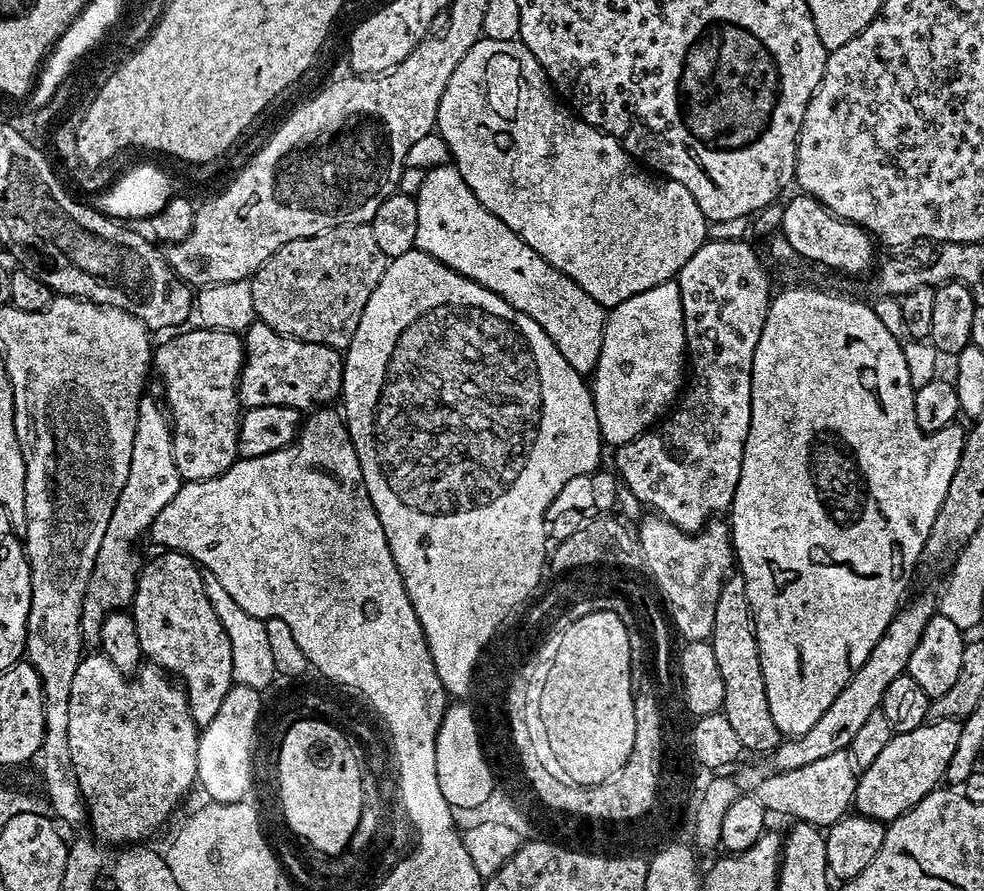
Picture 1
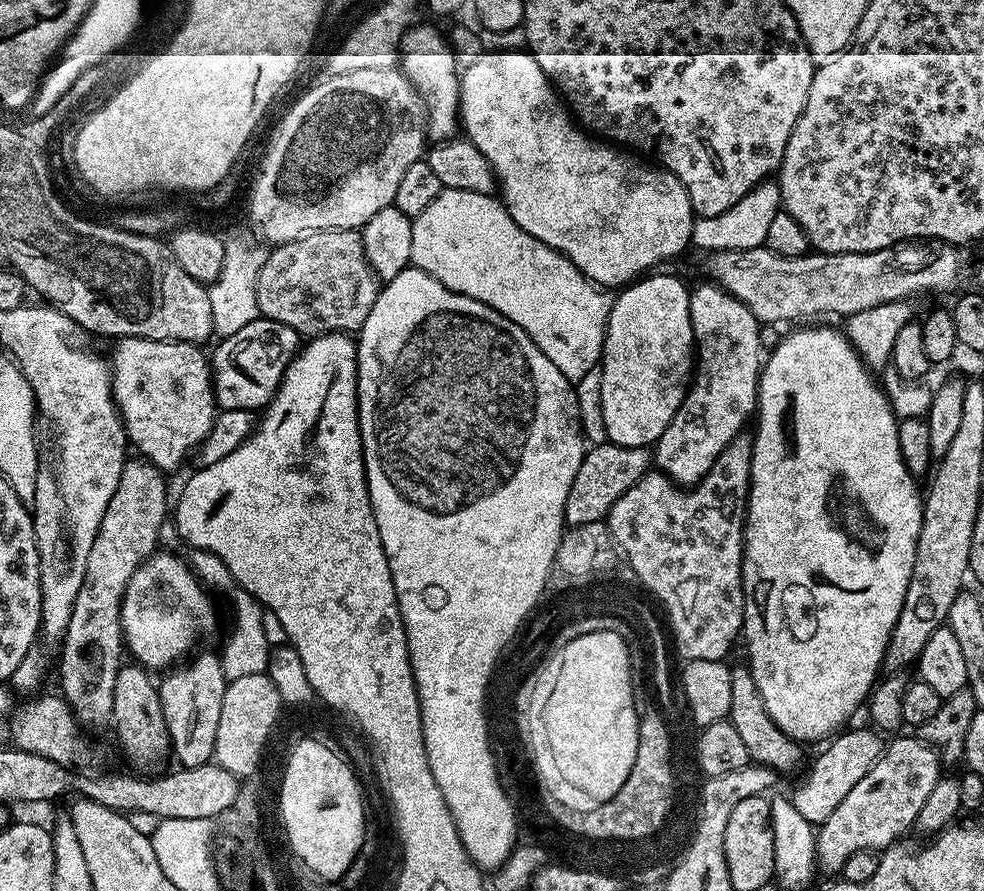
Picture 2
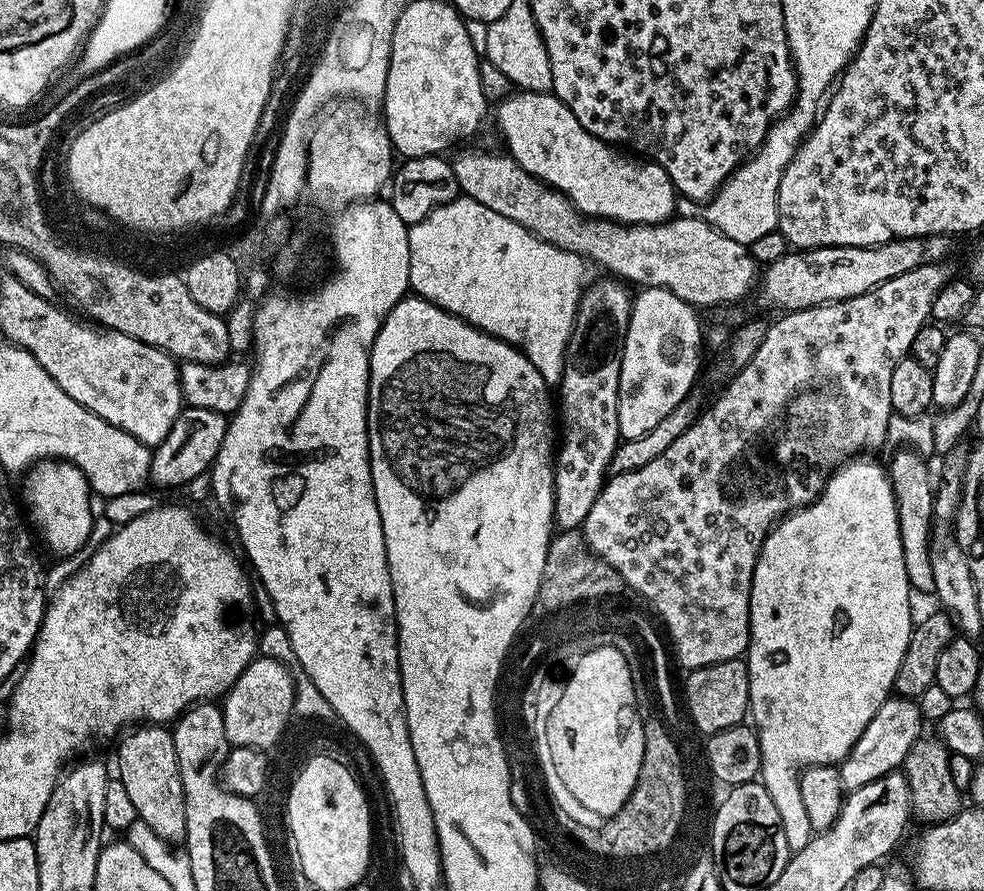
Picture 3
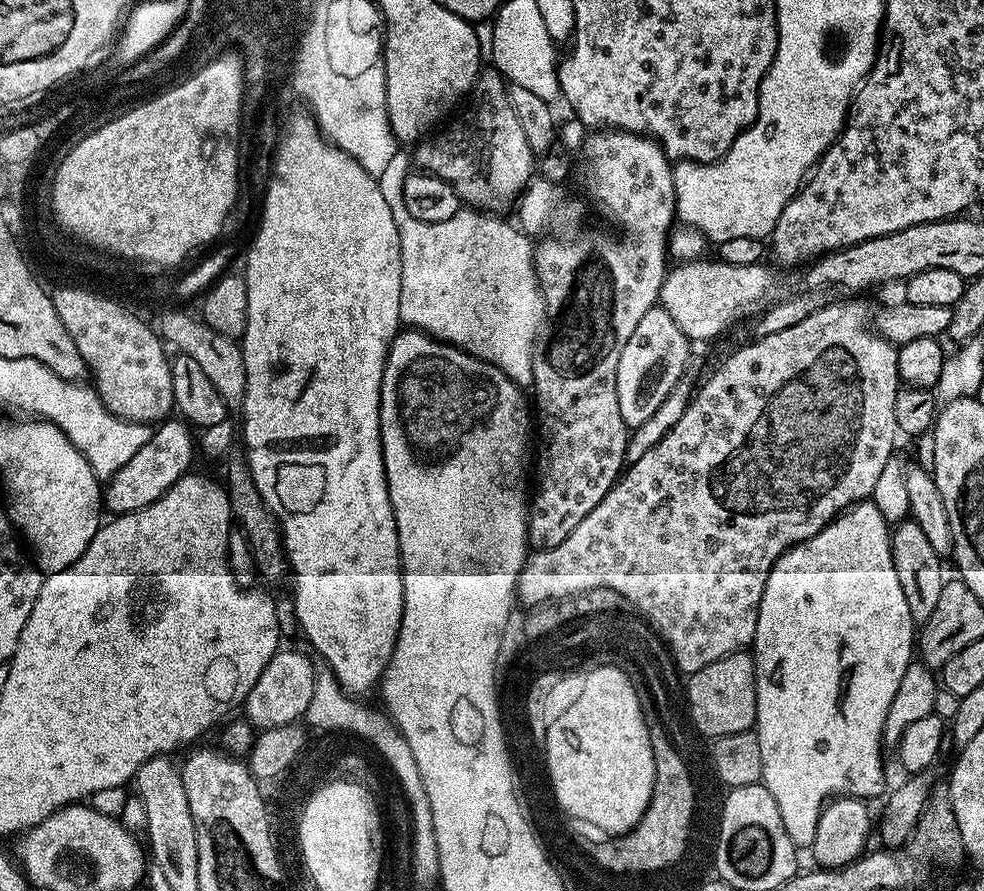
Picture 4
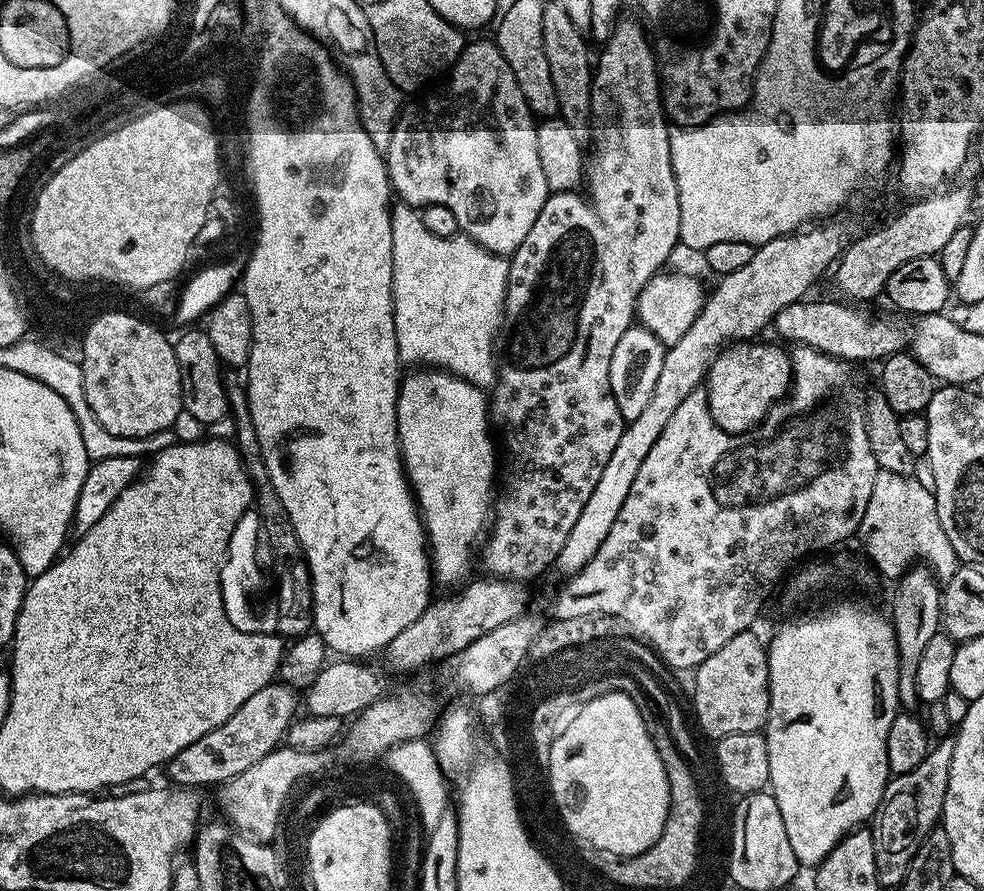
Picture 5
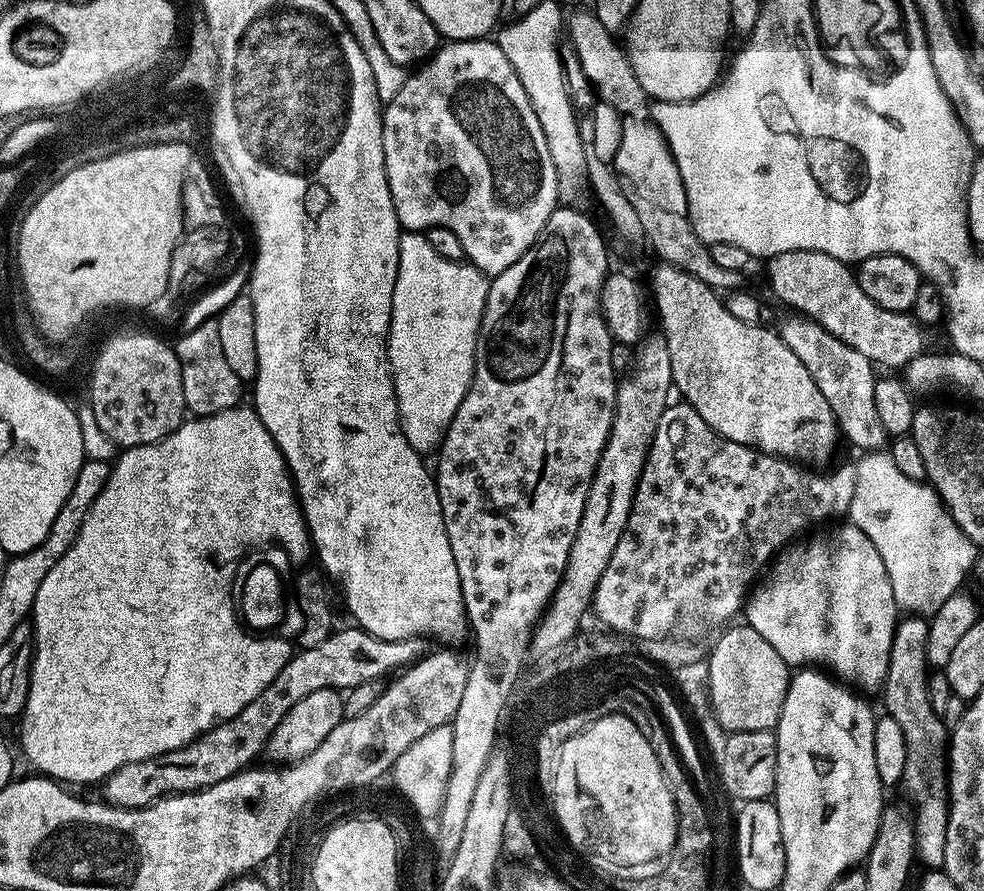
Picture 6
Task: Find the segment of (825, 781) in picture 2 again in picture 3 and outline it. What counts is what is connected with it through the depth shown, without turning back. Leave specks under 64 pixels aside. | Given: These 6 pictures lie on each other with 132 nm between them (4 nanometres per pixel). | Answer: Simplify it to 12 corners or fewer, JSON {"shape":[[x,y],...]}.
{"shape":[[889,695],[838,765],[845,793],[903,765],[920,705]]}

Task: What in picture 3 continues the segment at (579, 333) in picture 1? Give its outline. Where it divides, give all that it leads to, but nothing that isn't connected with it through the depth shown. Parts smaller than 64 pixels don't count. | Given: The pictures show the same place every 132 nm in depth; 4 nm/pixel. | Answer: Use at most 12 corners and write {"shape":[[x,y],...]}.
{"shape":[[463,194],[408,287],[559,385],[589,261]]}

